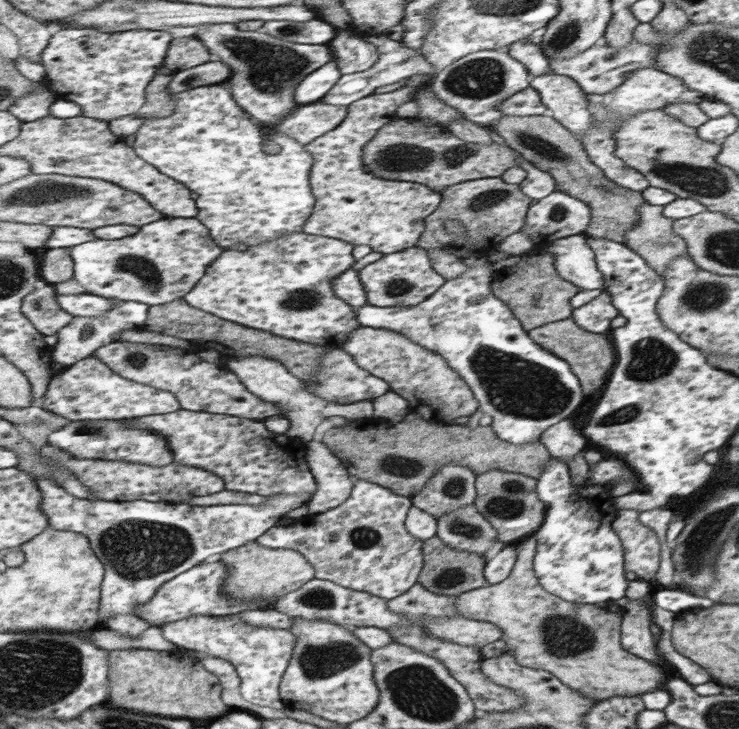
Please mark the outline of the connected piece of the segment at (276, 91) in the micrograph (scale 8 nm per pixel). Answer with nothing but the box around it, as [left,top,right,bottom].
[196,24,334,127]

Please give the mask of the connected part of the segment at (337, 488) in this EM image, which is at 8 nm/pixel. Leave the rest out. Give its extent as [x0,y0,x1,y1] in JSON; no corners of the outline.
[306,440,353,515]

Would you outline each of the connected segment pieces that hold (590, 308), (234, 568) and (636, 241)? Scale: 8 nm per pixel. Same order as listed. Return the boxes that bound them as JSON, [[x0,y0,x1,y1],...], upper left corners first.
[[570,293,619,334],[221,541,315,600],[624,203,687,275]]

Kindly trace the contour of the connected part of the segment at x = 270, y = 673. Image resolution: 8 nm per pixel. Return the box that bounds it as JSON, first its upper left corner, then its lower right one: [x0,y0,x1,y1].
[162,614,296,706]

